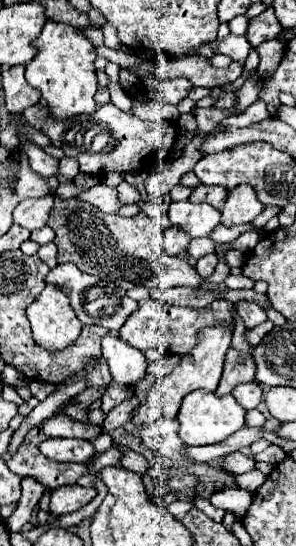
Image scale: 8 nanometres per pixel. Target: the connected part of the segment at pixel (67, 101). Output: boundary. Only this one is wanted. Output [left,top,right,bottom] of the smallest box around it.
[26,19,98,119]

